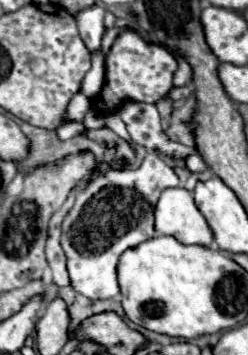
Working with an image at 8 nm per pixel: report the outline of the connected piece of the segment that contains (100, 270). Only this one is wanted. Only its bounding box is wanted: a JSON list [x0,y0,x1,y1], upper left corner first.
[62,152,178,298]

